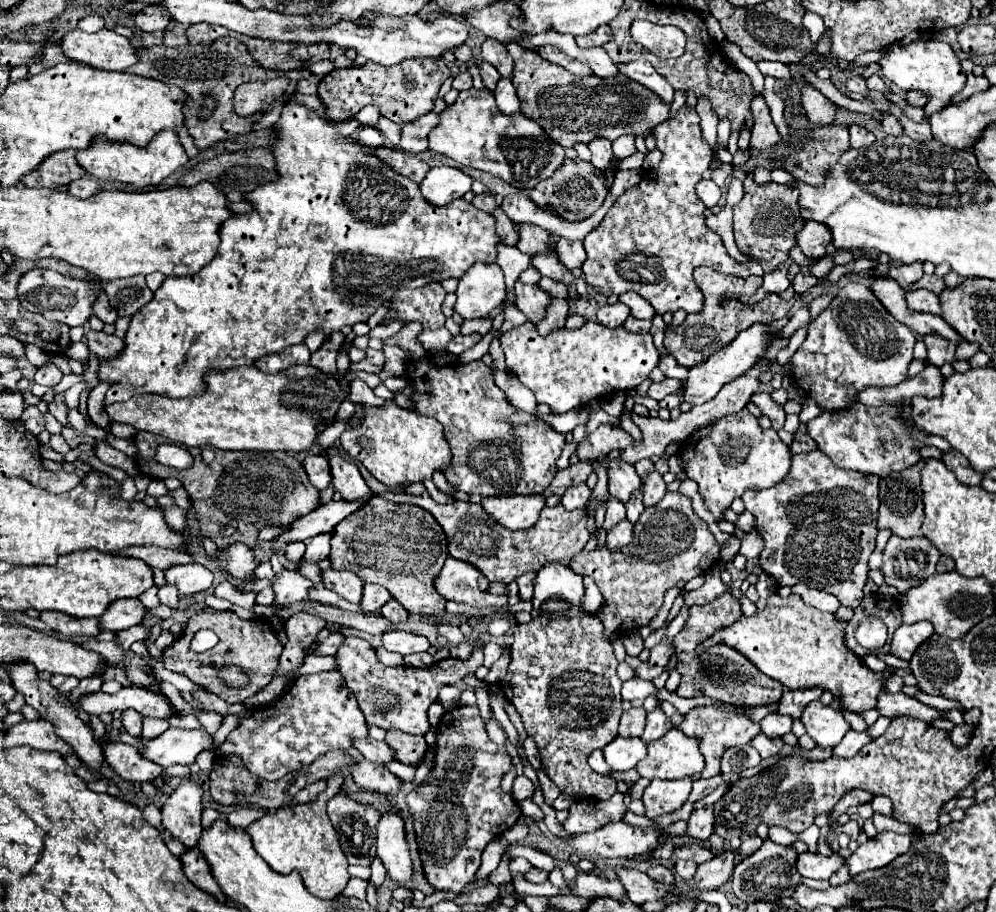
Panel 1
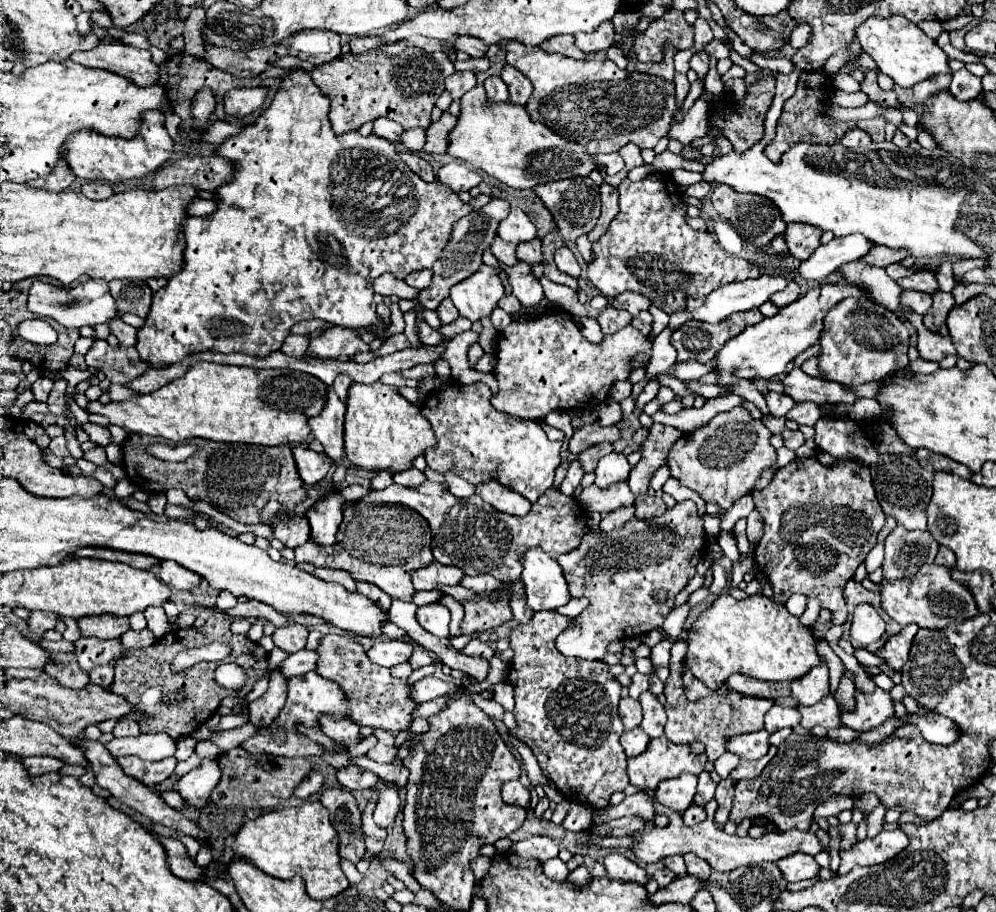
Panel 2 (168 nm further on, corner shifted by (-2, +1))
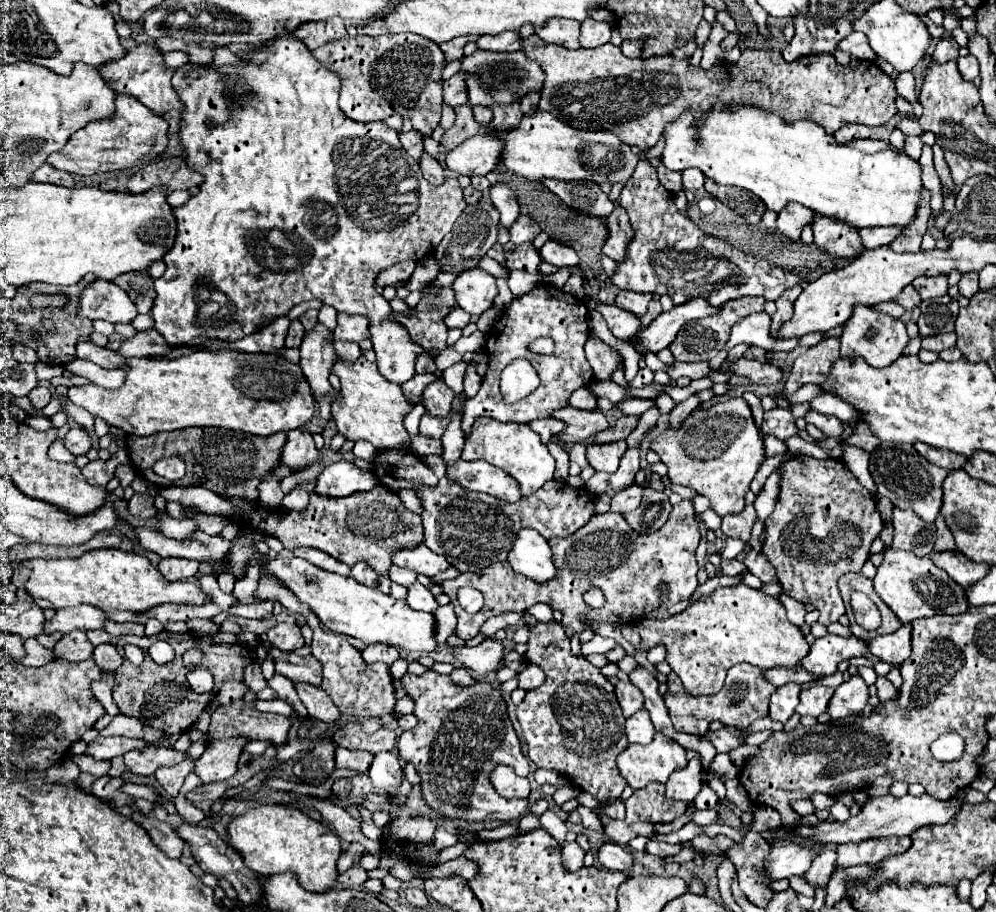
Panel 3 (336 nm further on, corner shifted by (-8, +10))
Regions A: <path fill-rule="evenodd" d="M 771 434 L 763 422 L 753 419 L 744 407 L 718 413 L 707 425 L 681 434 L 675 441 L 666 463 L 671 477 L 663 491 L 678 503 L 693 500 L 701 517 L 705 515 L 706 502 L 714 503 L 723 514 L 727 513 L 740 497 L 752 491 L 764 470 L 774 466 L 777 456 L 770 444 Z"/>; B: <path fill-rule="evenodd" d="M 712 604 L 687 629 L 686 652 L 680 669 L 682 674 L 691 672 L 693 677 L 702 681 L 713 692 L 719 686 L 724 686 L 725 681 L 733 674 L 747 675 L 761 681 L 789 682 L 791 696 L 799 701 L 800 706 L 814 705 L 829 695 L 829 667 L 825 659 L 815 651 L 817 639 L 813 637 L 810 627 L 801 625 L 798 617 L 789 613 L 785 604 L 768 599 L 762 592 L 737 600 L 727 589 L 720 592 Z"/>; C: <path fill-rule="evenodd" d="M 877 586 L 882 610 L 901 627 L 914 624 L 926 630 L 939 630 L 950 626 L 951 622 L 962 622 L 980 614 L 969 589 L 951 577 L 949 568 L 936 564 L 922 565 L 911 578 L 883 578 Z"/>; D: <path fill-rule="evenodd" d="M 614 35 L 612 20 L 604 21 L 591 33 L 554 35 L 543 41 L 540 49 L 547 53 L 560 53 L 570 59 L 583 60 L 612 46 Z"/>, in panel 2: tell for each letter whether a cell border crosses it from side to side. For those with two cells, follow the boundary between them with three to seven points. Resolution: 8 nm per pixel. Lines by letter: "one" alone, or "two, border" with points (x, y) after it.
A: two, border (671, 477), (673, 476), (682, 484), (694, 490), (705, 502)
B: two, border (822, 659), (818, 665), (812, 666), (801, 677), (796, 678), (790, 684)
C: one
D: two, border (574, 34), (574, 43), (587, 56)

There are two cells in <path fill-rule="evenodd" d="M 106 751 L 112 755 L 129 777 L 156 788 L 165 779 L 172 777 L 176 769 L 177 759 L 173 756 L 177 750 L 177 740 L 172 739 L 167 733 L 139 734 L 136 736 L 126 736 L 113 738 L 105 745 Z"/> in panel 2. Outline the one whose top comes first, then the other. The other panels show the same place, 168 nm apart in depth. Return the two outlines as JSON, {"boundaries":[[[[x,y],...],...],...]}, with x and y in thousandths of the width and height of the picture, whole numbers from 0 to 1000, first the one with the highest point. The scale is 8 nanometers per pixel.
{"boundaries":[[[[168,804],[140,805],[113,809],[105,817],[106,823],[115,832],[135,829],[149,836],[160,836],[175,830],[178,811]]],[[[135,829],[117,831],[116,834],[127,850],[155,865],[166,854],[173,852],[179,836],[176,830],[164,832],[160,836],[149,836]]]]}

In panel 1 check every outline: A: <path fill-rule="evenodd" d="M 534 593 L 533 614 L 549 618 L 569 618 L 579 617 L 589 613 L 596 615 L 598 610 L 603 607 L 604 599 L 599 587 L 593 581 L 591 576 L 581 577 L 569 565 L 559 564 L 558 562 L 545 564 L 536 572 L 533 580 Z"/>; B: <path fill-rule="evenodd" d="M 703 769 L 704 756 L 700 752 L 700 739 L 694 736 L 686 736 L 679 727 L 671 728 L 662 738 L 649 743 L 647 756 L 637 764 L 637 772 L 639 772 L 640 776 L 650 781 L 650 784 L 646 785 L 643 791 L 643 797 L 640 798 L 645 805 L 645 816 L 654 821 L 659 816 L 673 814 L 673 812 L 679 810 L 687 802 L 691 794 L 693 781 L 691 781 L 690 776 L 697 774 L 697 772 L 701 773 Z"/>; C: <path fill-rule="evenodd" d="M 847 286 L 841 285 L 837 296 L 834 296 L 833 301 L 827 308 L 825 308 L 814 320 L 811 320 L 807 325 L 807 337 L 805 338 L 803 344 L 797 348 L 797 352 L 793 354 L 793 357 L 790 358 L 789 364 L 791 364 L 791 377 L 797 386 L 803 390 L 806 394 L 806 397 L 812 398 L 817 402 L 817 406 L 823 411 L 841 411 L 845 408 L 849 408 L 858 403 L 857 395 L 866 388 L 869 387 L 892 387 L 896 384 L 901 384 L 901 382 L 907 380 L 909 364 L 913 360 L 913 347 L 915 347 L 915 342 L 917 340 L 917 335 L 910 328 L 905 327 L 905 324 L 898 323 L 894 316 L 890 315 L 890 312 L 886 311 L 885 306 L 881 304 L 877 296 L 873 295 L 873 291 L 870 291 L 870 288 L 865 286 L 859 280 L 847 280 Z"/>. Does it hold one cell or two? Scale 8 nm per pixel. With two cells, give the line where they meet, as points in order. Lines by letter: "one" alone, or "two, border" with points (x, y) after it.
A: two, border (584, 577), (583, 585), (585, 589), (581, 606), (586, 612)
B: two, border (689, 777), (677, 779), (653, 778), (650, 781)
C: one

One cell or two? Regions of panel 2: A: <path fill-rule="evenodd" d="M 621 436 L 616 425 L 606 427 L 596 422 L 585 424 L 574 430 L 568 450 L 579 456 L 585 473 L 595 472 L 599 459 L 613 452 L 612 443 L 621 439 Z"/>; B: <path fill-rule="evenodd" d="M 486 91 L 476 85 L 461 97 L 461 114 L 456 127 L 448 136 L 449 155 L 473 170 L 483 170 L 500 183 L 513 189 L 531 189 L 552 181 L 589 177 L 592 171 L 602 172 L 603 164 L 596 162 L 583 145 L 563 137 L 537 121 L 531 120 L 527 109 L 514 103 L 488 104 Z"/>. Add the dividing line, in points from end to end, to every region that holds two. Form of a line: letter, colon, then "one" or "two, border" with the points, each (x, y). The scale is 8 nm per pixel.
A: two, border (611, 443), (608, 441), (597, 442), (577, 455)
B: one

